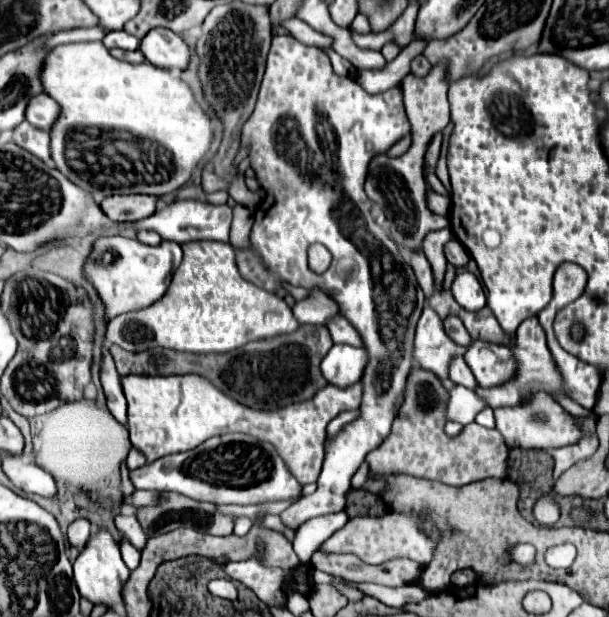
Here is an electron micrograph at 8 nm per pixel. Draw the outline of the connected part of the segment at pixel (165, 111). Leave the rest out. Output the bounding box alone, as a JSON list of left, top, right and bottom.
[40,42,212,202]

